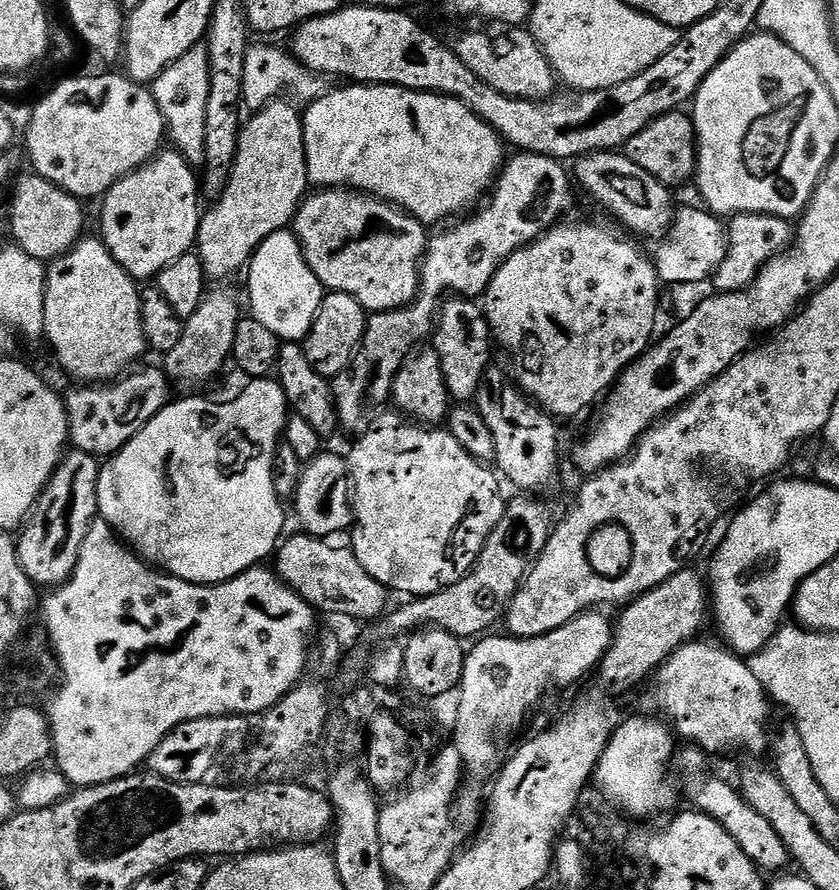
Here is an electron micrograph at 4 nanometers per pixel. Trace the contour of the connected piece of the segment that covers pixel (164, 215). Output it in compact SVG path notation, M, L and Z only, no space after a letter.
M175 150L161 151L143 168L119 180L103 197L104 209L100 212L99 235L110 254L132 275L133 280L151 281L162 270L166 270L166 266L178 262L178 258L193 251L196 235L200 233L200 200L202 201L202 196L198 191L198 176L192 165Z

